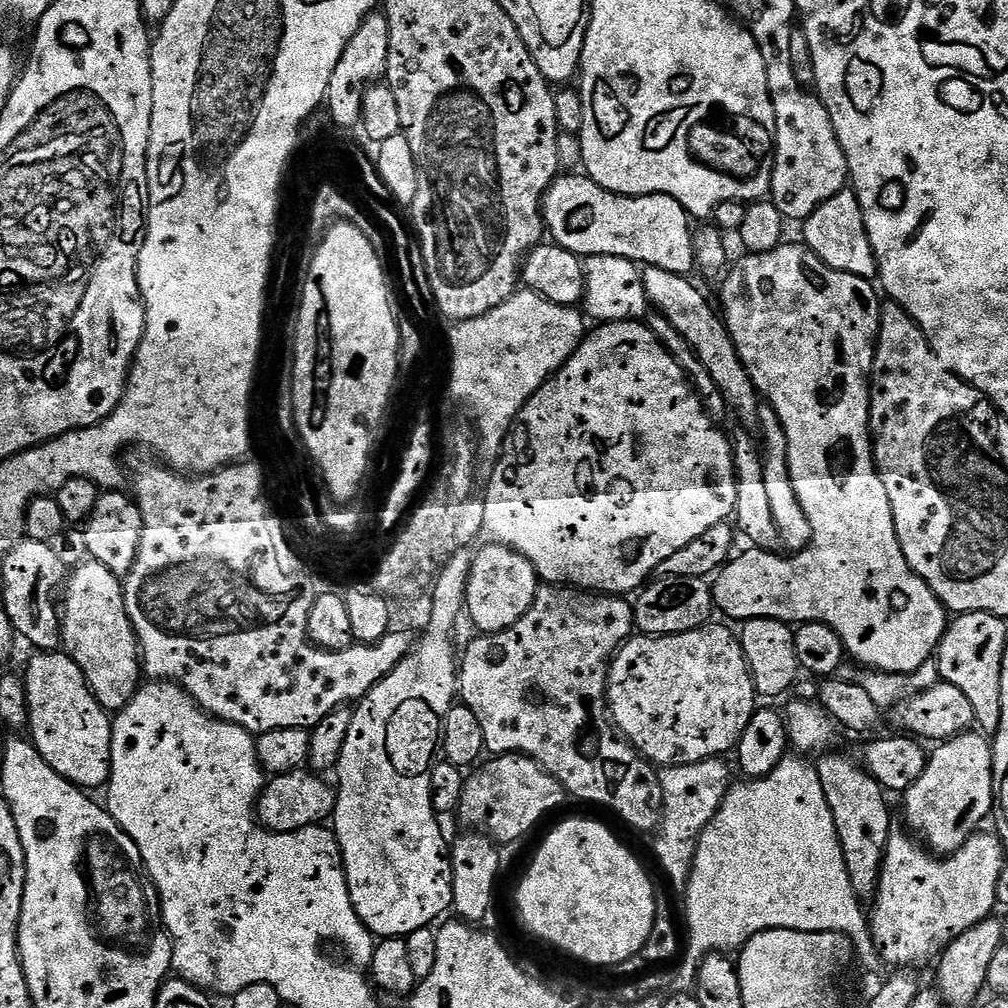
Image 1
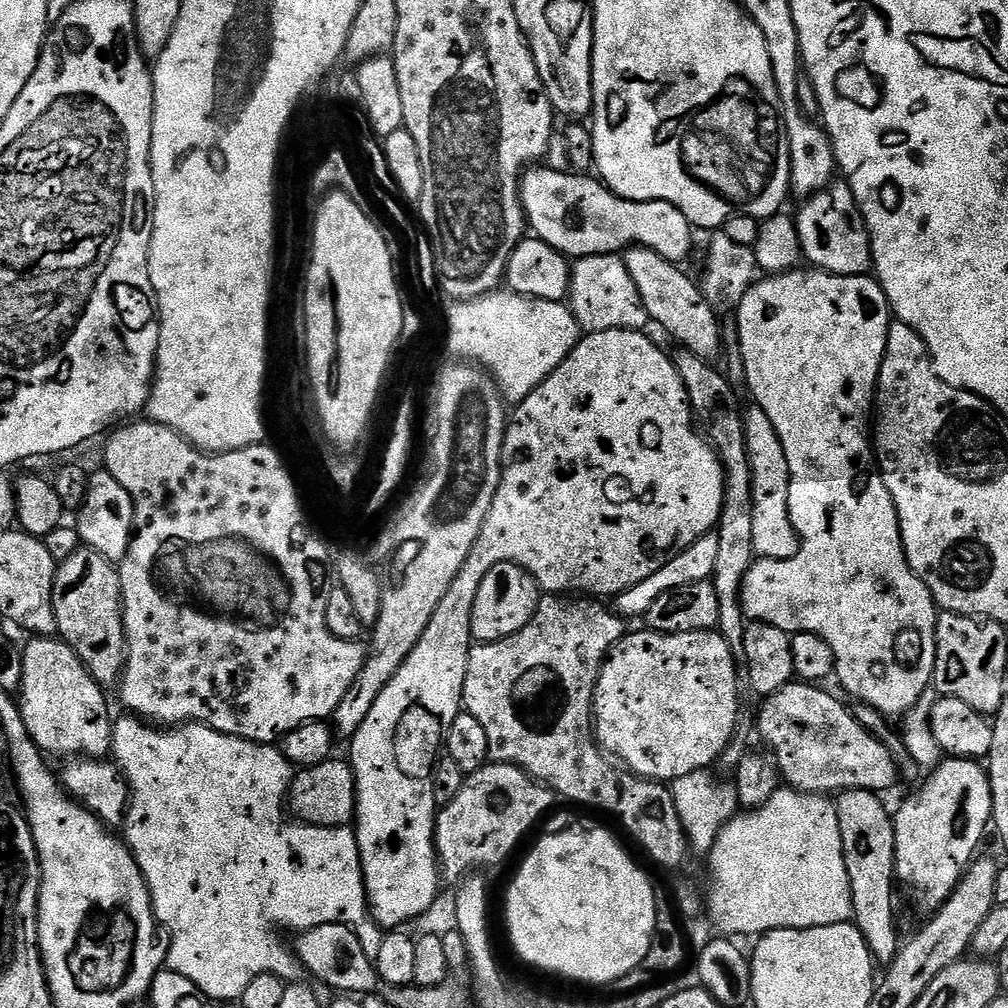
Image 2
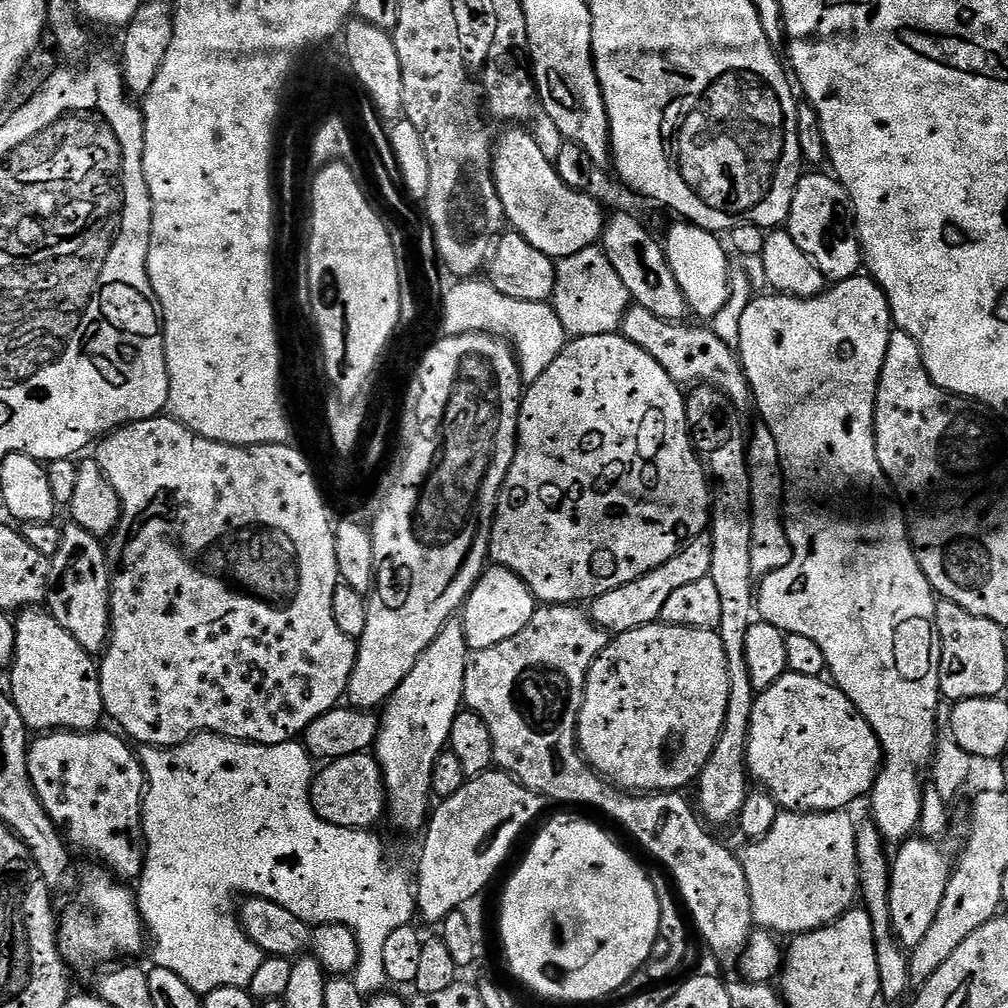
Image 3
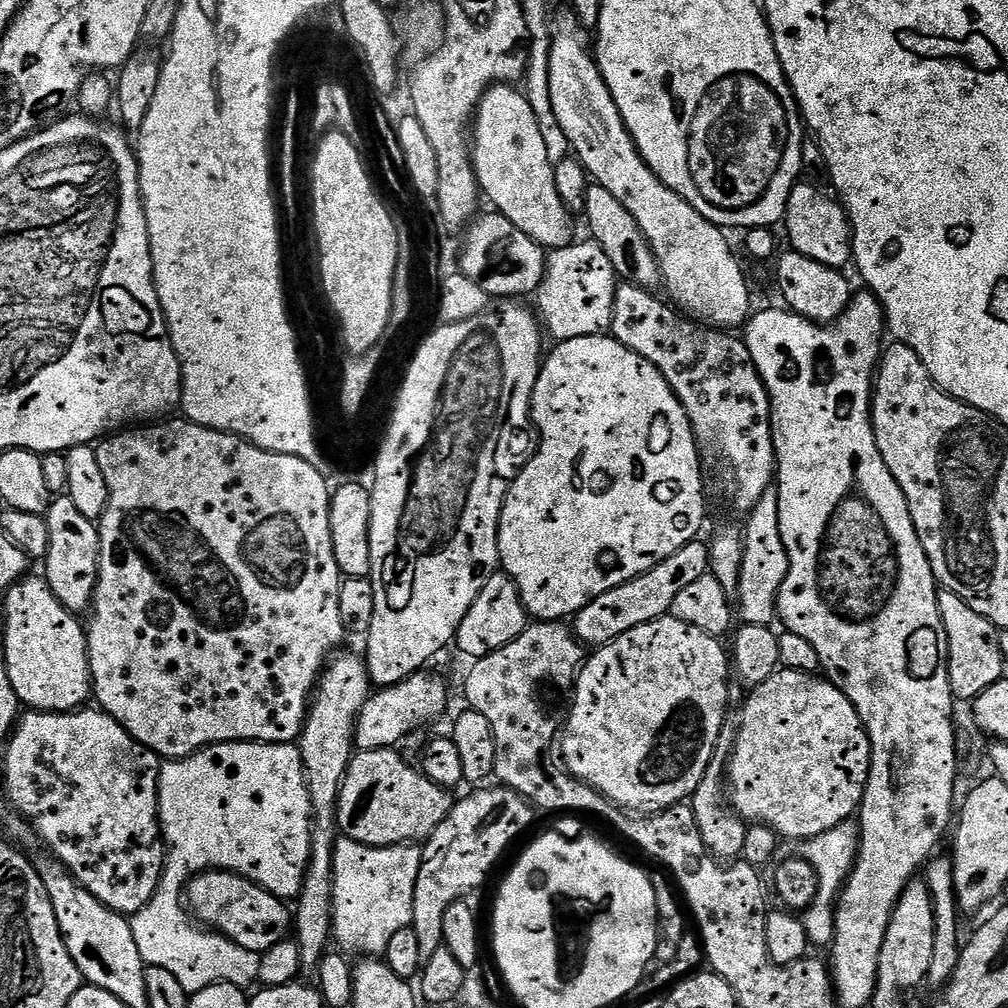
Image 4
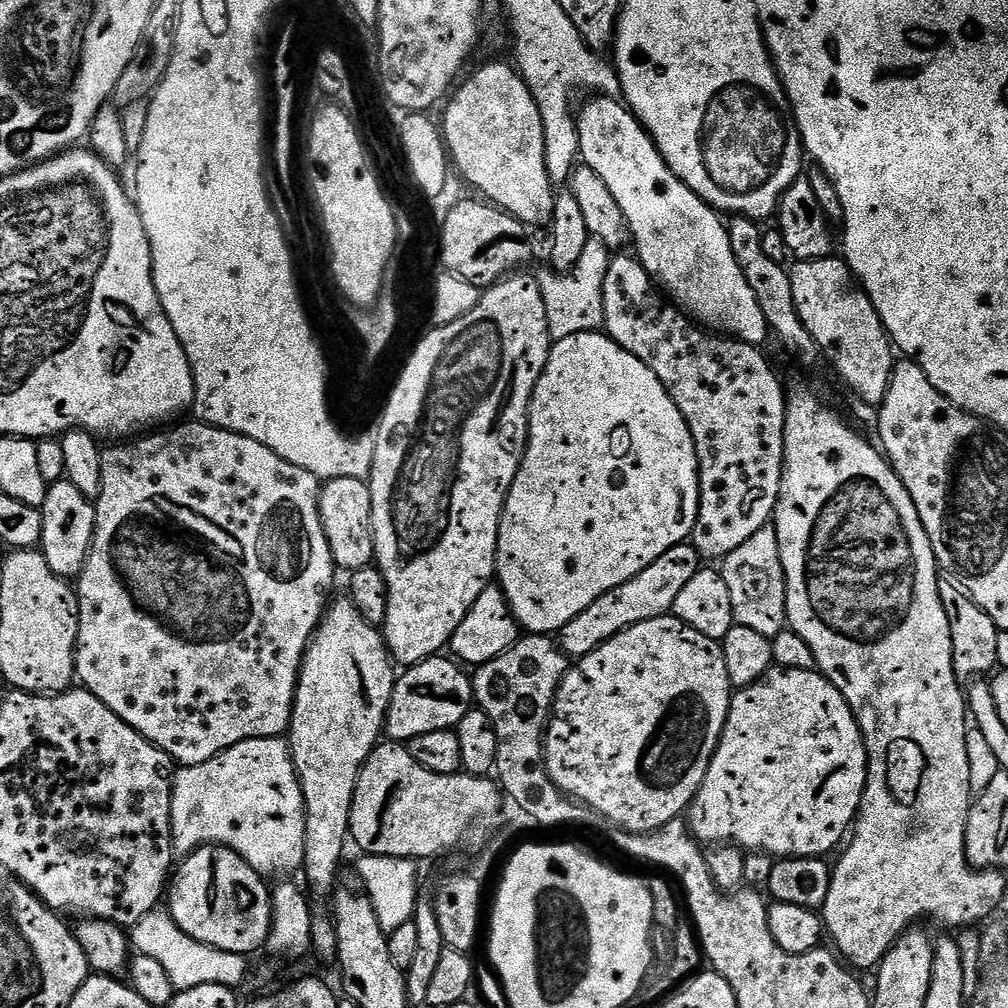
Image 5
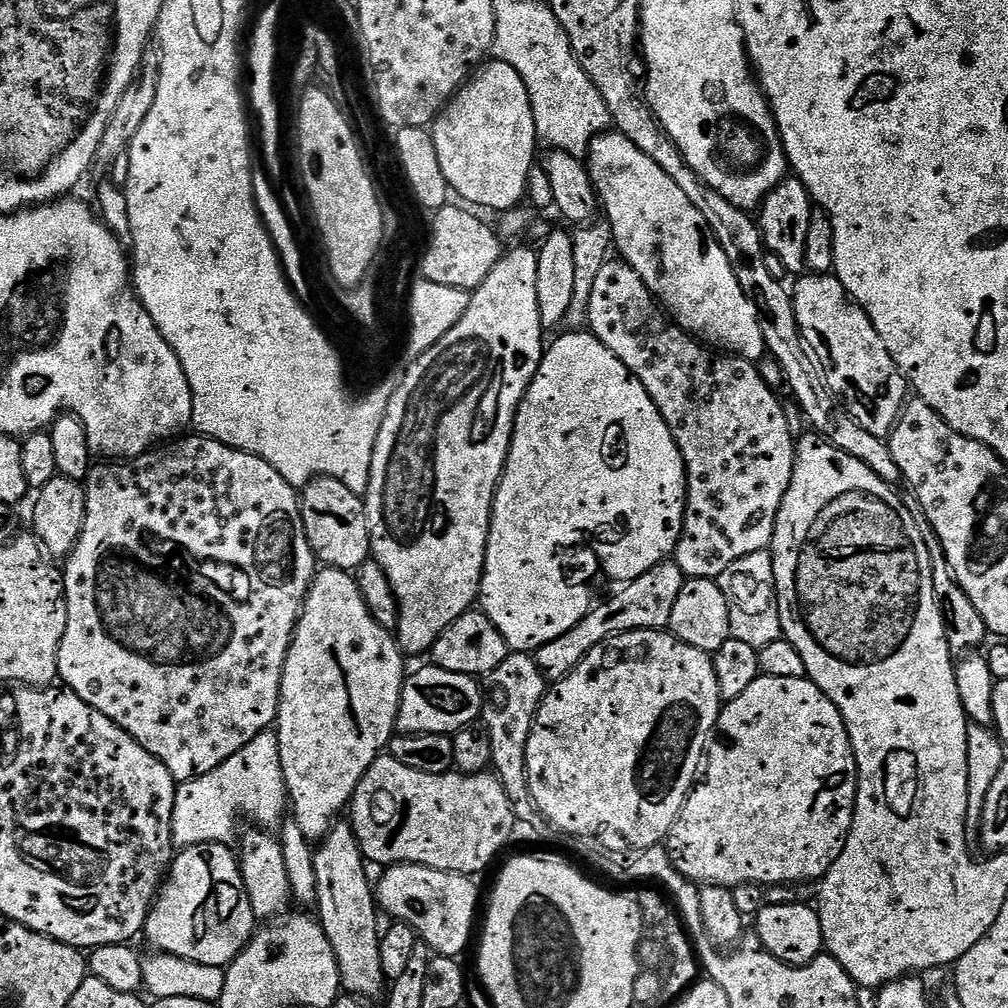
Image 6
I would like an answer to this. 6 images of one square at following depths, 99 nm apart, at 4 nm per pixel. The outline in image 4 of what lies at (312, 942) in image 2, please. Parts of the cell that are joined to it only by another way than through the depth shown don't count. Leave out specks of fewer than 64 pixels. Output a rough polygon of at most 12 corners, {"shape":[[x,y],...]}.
{"shape":[[237,872],[193,876],[186,904],[247,952],[289,939],[289,905]]}

